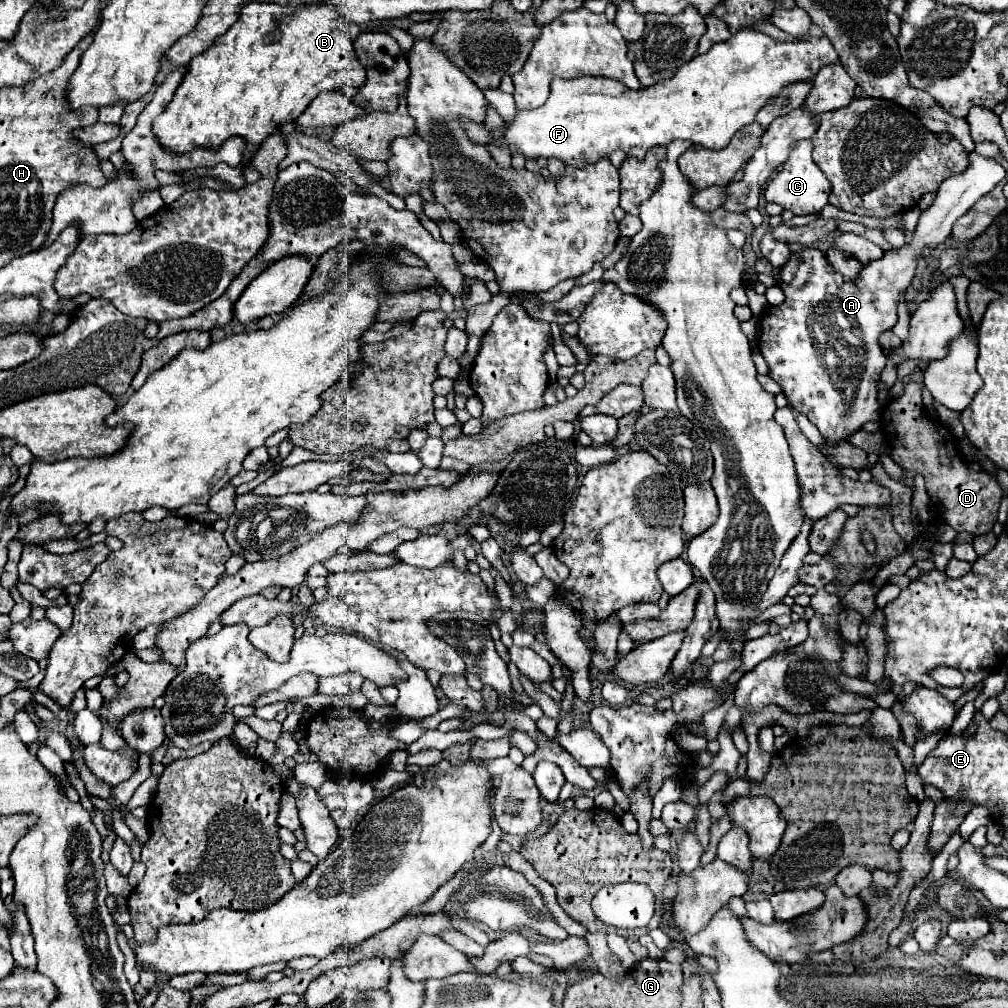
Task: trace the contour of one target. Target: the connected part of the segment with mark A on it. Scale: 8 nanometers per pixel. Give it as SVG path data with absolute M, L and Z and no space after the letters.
M969 152L969 166L947 178L933 200L933 204L921 212L917 228L913 232L911 242L903 244L897 250L887 250L883 258L861 268L857 278L849 280L833 270L827 256L821 250L801 248L795 250L789 262L781 270L781 288L785 292L785 302L773 306L761 318L761 338L759 350L769 366L769 376L783 388L789 404L805 414L823 434L823 438L837 446L849 440L851 434L863 428L863 424L881 418L881 406L877 402L877 380L881 370L885 368L885 354L879 344L879 336L885 330L891 330L897 324L897 304L903 292L911 286L911 280L917 270L917 258L925 248L937 248L947 242L951 236L951 228L959 216L963 216L981 196L989 194L1001 180L1005 178L1005 168L997 164L993 158L983 158L977 152Z

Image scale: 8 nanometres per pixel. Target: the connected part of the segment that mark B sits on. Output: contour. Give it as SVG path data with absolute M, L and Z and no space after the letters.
M247 2L245 8L241 10L237 22L215 40L215 44L211 44L211 48L207 48L201 56L195 56L189 66L187 72L179 84L179 88L175 90L173 100L167 104L165 112L161 116L155 118L153 122L153 134L157 136L159 144L163 144L165 148L173 150L173 152L189 152L195 146L219 146L223 140L227 140L229 136L243 136L249 144L249 158L255 154L255 150L261 146L261 142L271 136L275 132L275 126L281 124L283 120L295 120L309 104L311 100L323 91L339 90L341 86L361 86L365 82L365 68L361 66L355 48L353 48L353 40L347 34L347 22L345 18L341 18L339 10L335 8L335 4L299 4L299 6L281 6L281 4L263 4L263 2Z

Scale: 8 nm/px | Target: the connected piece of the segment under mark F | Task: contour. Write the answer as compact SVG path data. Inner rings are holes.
M753 28L737 30L729 40L713 44L705 54L697 54L683 68L679 68L671 78L661 80L649 88L629 90L621 80L605 78L605 76L581 76L573 80L553 78L547 102L539 108L517 110L513 122L505 122L503 134L493 138L493 132L475 120L461 120L465 134L473 144L489 146L497 144L501 148L509 148L509 152L521 152L525 160L537 162L539 158L557 158L565 166L585 168L587 164L595 164L599 158L607 158L615 150L623 150L627 156L635 156L637 160L645 158L645 152L657 144L669 144L673 140L691 140L693 144L701 144L709 150L725 148L731 138L745 126L755 120L755 114L785 86L795 82L809 82L817 74L817 70L825 64L839 62L839 54L833 48L827 36L813 38L803 36L795 42L781 42Z

